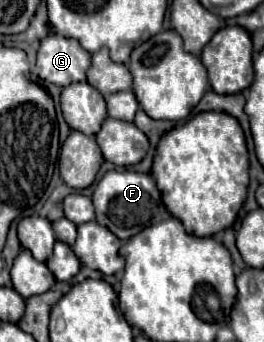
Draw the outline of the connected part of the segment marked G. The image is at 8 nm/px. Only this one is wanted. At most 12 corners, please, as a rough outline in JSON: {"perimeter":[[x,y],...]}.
{"perimeter":[[51,33],[37,51],[35,75],[67,87],[85,81],[91,55]]}

